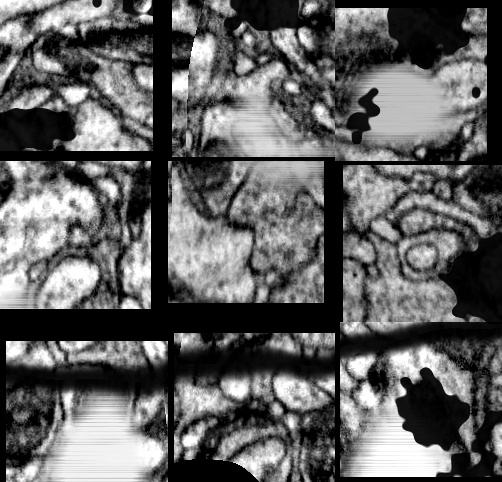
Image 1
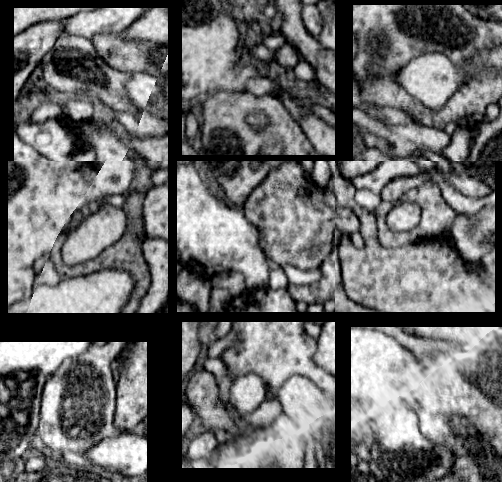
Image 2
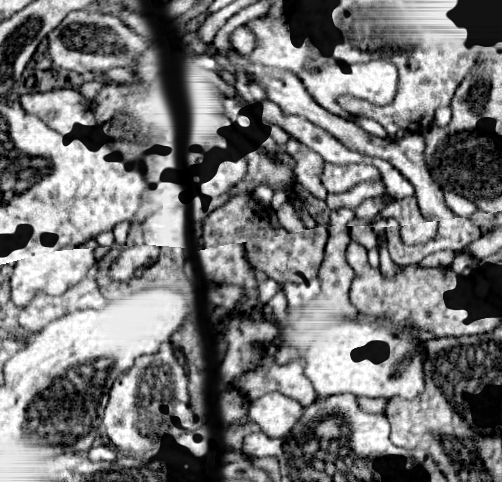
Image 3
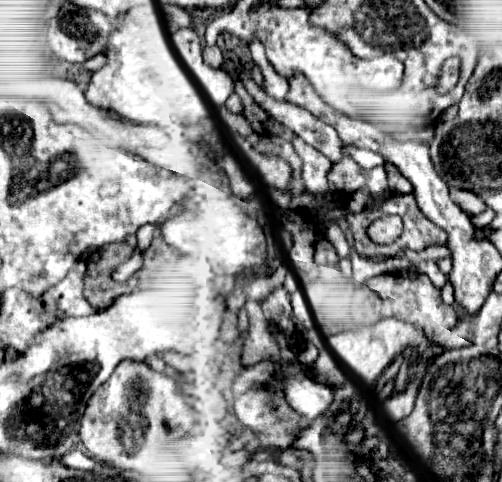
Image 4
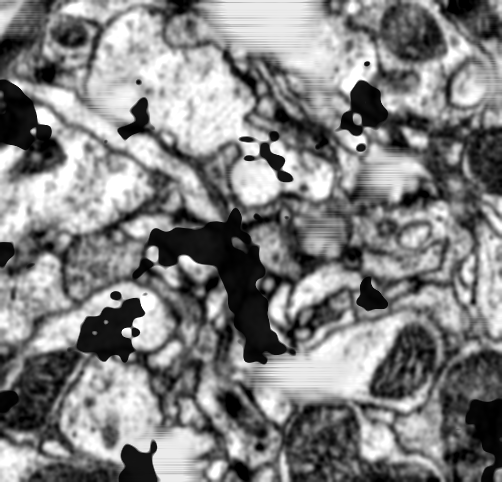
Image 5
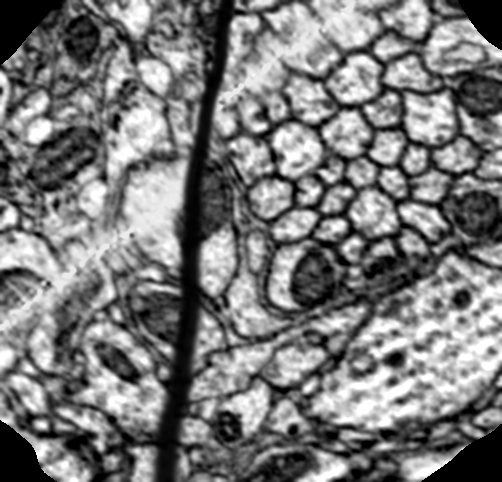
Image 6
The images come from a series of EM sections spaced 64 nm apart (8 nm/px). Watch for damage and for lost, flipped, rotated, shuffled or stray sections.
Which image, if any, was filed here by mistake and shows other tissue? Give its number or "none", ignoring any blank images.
6

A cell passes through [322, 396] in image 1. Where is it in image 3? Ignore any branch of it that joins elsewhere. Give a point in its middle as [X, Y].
[275, 413]

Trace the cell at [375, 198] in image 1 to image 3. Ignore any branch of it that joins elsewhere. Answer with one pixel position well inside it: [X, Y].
[336, 177]

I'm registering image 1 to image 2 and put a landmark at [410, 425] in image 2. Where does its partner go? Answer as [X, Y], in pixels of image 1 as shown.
[380, 397]

